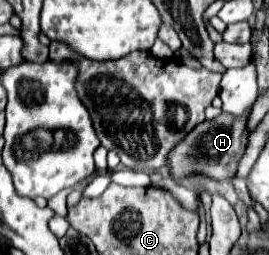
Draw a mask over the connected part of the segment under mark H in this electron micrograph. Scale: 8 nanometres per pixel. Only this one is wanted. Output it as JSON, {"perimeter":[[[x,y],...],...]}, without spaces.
{"perimeter":[[[222,113],[216,119],[204,121],[194,131],[190,131],[186,141],[182,141],[180,145],[176,145],[170,151],[168,167],[170,167],[172,177],[182,179],[182,177],[188,177],[194,173],[202,173],[216,181],[232,179],[236,175],[238,161],[246,149],[246,135],[248,135],[246,121],[248,121],[248,117],[230,117],[228,113]]]}

